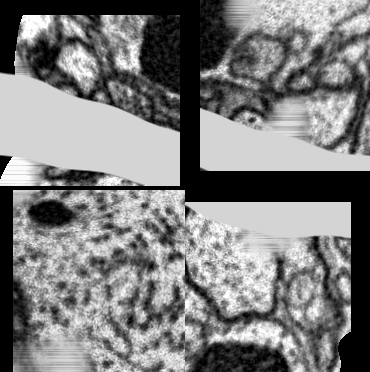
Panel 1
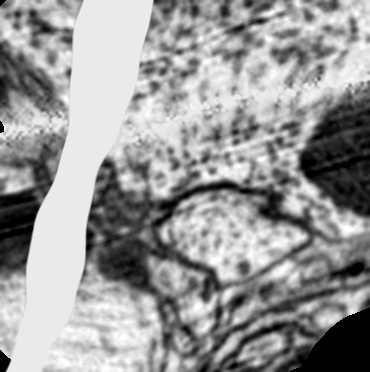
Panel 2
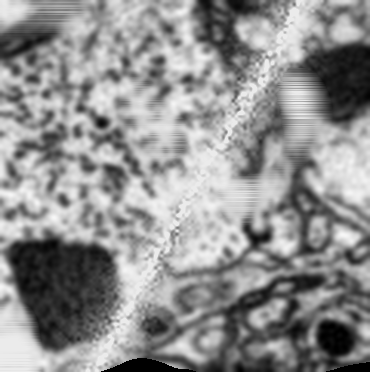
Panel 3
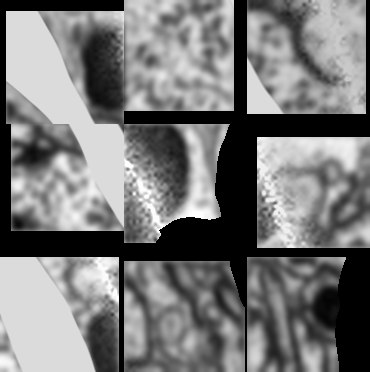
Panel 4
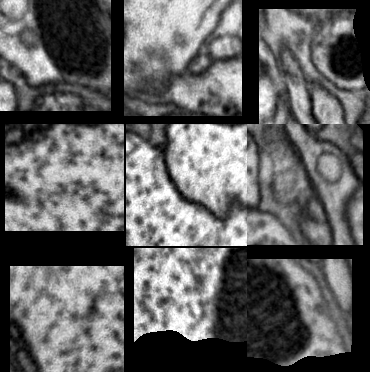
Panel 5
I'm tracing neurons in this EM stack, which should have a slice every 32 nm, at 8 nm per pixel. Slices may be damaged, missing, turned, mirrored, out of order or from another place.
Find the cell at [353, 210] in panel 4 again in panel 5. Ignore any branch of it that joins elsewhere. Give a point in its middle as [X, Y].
[200, 63]

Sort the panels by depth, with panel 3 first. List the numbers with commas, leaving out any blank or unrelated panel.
3, 2, 5, 1, 4

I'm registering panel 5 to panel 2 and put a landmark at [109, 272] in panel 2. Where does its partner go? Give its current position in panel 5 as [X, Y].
[138, 63]

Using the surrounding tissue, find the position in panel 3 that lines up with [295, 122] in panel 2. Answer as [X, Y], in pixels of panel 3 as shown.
[76, 218]

